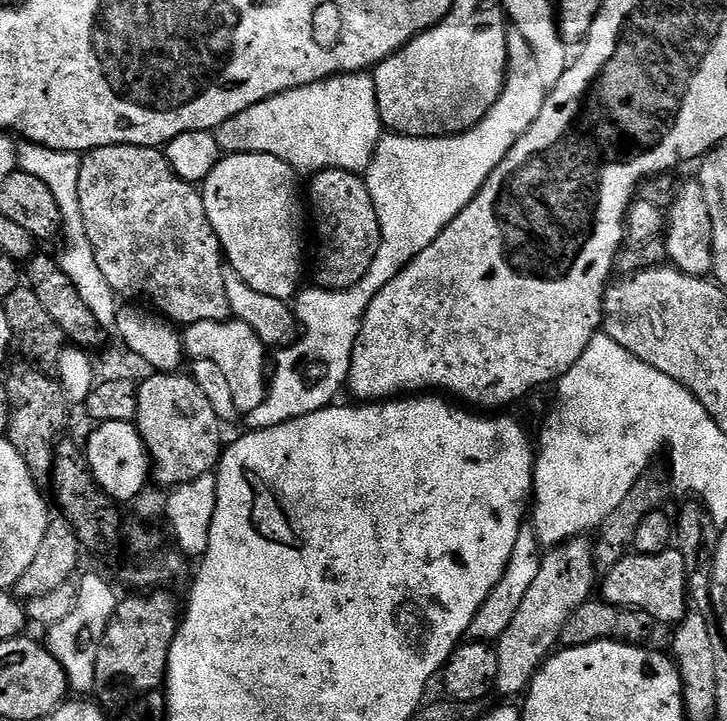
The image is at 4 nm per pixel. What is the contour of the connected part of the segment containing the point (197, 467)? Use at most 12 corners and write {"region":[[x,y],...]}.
{"region":[[191,375],[140,380],[135,425],[171,490],[219,465],[222,422]]}

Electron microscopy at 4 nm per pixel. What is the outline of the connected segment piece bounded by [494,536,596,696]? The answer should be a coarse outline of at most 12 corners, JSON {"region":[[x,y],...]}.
{"region":[[587,537],[541,557],[494,646],[494,688],[521,695],[593,593]]}

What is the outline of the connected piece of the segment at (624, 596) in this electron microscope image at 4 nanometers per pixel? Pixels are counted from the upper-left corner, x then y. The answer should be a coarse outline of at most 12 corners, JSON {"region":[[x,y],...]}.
{"region":[[669,546],[603,573],[602,599],[676,626],[690,610],[686,565]]}

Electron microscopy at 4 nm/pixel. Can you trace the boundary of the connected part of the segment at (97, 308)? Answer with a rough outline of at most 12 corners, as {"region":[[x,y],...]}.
{"region":[[23,141],[19,171],[58,203],[58,263],[100,314],[116,302],[78,201],[81,157]]}

